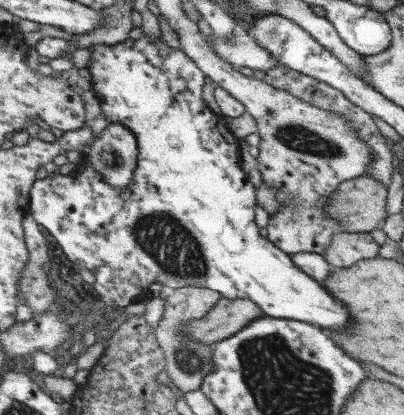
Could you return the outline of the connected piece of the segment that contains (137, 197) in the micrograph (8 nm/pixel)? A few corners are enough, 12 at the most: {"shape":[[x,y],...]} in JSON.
{"shape":[[144,33],[94,44],[137,135],[129,189],[86,156],[32,214],[110,309],[154,283],[348,327],[262,235],[207,73]]}

